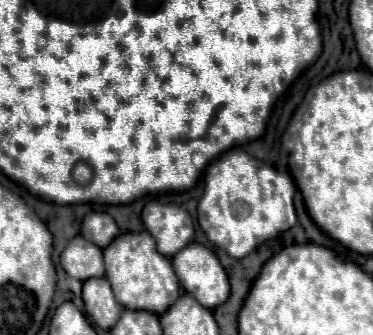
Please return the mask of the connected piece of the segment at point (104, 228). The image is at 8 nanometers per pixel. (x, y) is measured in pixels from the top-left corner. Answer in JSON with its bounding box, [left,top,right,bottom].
[81,212,119,248]

